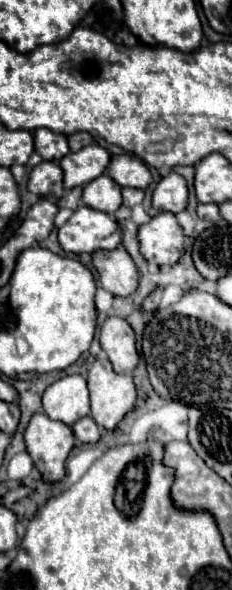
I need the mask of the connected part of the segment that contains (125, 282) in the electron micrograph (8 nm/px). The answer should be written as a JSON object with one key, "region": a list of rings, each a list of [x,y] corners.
{"region":[[[124,248],[92,252],[100,284],[114,296],[130,296],[138,286],[138,270]]]}

